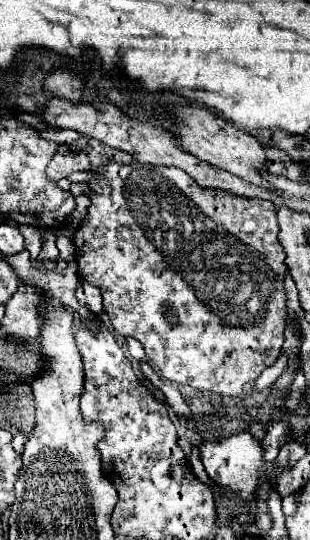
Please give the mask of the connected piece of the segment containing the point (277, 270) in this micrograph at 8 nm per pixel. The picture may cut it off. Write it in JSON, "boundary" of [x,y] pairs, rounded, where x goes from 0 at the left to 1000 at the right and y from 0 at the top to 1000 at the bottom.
{"boundary":[[[455,300],[416,304],[326,304],[313,311],[313,330],[281,333],[281,352],[268,359],[287,363],[294,381],[281,385],[281,400],[261,407],[255,422],[235,433],[235,452],[248,459],[248,493],[255,515],[294,522],[326,537],[339,578],[358,593],[358,604],[390,622],[442,626],[487,674],[506,678],[519,696],[552,707],[616,715],[629,722],[694,726],[706,733],[765,733],[777,730],[797,707],[816,707],[861,678],[887,674],[906,656],[913,637],[913,607],[926,593],[926,541],[913,533],[919,519],[919,470],[894,448],[894,404],[887,404],[887,378],[842,367],[777,367],[739,356],[700,352],[648,352],[635,348],[629,333],[603,326],[577,311],[545,307],[494,307]]]}

